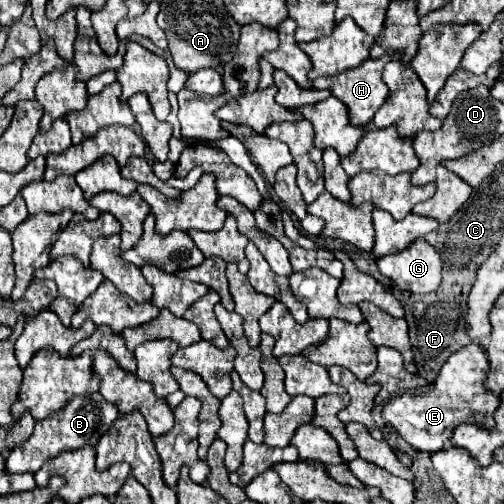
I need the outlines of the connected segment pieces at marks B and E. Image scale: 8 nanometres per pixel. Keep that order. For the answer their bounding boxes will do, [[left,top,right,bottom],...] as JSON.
[[6,393,118,473],[382,343,500,451]]

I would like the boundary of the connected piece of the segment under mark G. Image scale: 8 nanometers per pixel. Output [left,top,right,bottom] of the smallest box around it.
[378,239,442,295]

